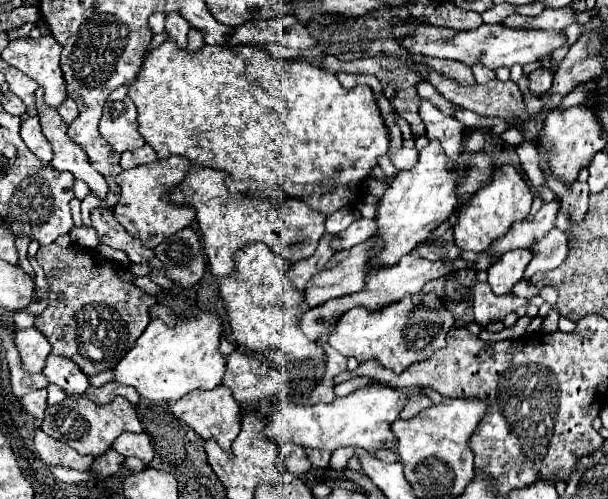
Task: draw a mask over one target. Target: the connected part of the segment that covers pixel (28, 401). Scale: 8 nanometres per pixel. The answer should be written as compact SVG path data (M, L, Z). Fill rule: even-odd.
M38 389L38 391L30 391L26 395L22 395L18 399L18 403L22 405L22 409L26 413L30 413L34 419L44 419L44 409L46 409L46 389Z

